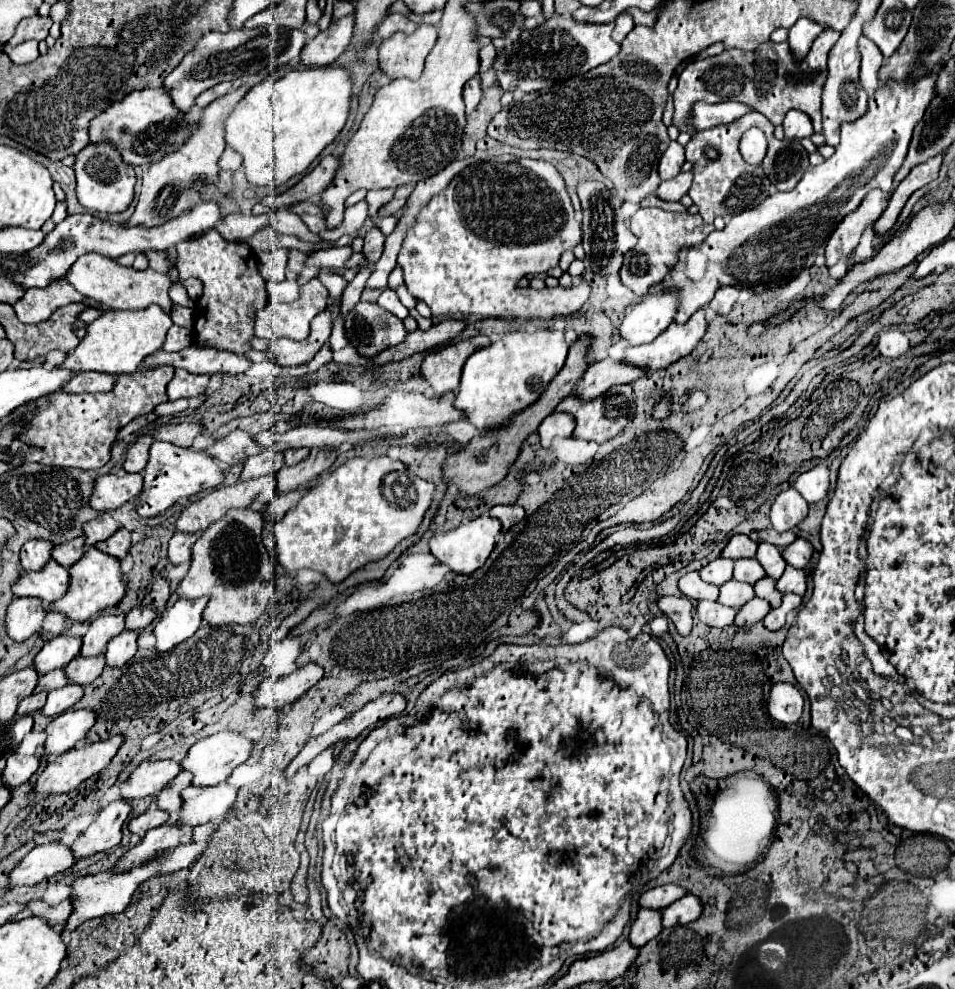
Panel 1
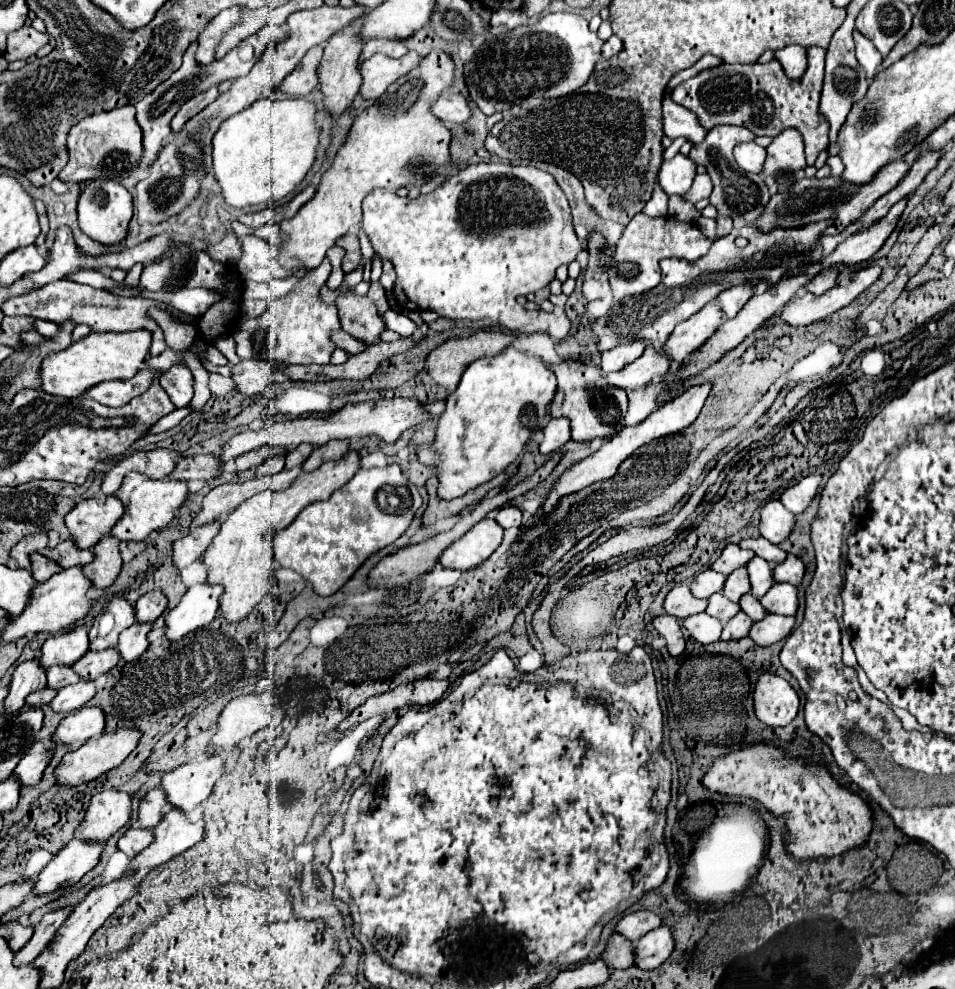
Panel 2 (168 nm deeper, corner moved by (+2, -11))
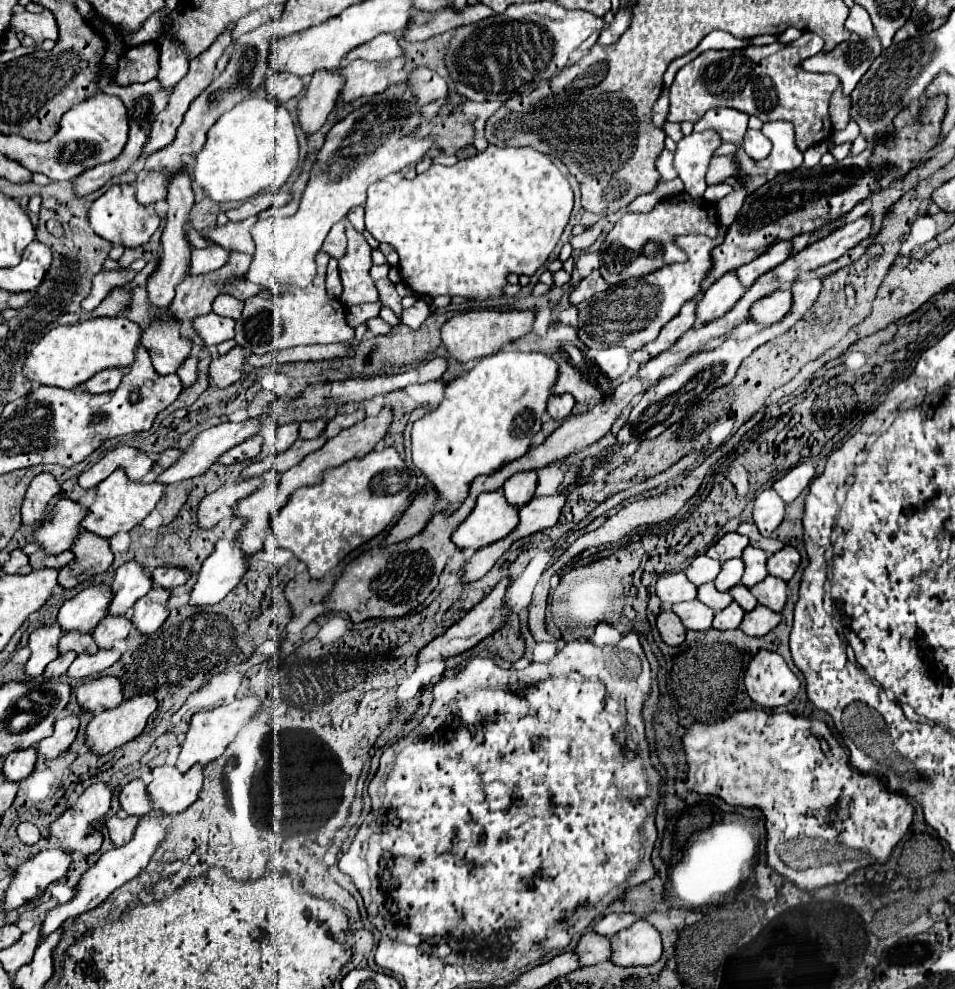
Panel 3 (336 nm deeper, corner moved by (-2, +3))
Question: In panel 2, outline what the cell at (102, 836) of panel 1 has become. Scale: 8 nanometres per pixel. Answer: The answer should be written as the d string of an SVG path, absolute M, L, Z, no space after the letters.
M74 838L38 874L32 892L40 896L74 886L86 872L90 872L98 864L102 848L104 844L84 844L82 840Z

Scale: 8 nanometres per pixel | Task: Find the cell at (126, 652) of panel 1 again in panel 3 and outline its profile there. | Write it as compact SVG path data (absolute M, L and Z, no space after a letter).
M152 588L132 608L130 612L132 626L142 634L154 634L162 626L162 622L168 618L168 612L166 612L168 598L170 598L170 590Z

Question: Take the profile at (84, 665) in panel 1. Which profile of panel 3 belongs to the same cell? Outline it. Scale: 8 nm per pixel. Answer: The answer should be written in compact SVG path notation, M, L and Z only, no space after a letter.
M108 616L102 618L92 636L96 638L96 644L100 650L110 650L116 640L122 640L128 636L132 628L132 622L128 616Z

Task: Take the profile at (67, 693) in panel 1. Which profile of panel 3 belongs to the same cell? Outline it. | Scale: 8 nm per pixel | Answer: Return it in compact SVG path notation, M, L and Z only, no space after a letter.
M98 650L96 654L80 654L68 668L70 678L88 680L104 672L108 666L112 666L120 658L118 650Z

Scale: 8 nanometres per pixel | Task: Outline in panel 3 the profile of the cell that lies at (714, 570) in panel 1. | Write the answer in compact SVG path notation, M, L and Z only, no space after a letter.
M702 554L700 560L692 560L692 562L690 562L690 566L686 568L686 576L688 576L688 580L690 580L692 584L702 586L702 584L706 584L706 582L716 580L720 568L722 568L722 564L720 564L718 560L712 560L712 558L708 558L706 554Z

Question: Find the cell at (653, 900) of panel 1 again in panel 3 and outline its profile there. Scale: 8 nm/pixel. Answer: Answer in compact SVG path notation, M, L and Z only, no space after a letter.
M610 912L610 914L606 914L596 926L594 926L594 930L598 932L598 934L602 934L602 936L616 936L620 930L624 930L624 928L628 928L628 926L632 926L634 922L638 922L640 920L640 916L636 916L636 914L616 914L616 912Z

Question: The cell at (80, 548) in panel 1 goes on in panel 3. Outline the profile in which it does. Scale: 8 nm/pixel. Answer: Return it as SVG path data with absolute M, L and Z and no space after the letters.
M16 548L12 552L12 558L8 562L4 562L4 572L8 572L8 574L28 574L32 570L34 568L30 566L30 556L22 548Z

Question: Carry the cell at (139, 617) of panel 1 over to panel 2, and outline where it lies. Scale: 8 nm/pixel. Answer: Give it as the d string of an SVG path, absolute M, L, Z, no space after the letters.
M160 590L146 592L136 602L136 620L138 622L154 622L168 606L168 598Z

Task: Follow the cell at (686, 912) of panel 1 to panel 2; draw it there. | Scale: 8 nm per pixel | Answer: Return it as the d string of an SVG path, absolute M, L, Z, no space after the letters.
M658 926L656 930L650 930L646 936L636 940L632 954L634 954L634 966L640 970L654 970L658 968L674 950L672 932L668 926Z

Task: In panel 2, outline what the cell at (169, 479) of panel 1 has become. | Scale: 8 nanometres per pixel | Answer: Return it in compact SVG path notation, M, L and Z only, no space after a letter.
M128 472L124 476L124 482L120 486L120 490L116 492L116 498L122 502L124 506L124 514L122 518L112 526L110 536L118 538L120 542L140 542L144 538L148 538L150 532L168 526L168 522L174 518L174 512L184 504L188 496L186 490L186 482L182 480L148 480L146 476L140 476L138 472Z

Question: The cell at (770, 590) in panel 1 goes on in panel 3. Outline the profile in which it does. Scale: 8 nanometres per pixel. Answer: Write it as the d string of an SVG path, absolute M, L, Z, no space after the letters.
M736 584L736 586L732 586L732 590L730 590L730 596L746 610L746 612L750 612L750 610L754 610L754 606L758 604L756 602L756 598L752 598L752 592L750 592L750 588L746 588L744 584Z

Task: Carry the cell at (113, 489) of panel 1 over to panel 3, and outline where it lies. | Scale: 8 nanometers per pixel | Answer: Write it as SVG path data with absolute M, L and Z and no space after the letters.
M60 498L52 510L52 514L46 516L42 526L34 532L36 542L42 544L42 548L50 554L60 554L64 550L72 548L72 542L84 532L80 530L80 518L84 518L86 506L82 506L76 500Z

